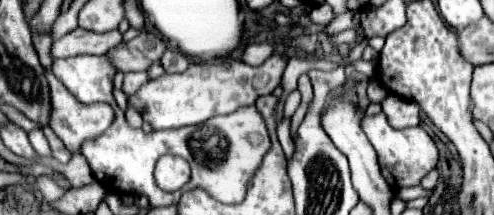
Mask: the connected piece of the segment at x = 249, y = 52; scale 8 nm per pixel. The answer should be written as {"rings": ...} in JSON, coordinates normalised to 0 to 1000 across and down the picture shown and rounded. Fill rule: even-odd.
{"rings":[[[540,195],[508,200],[494,233],[494,288],[510,307],[534,298],[538,270],[547,270],[553,247],[553,219]]]}

